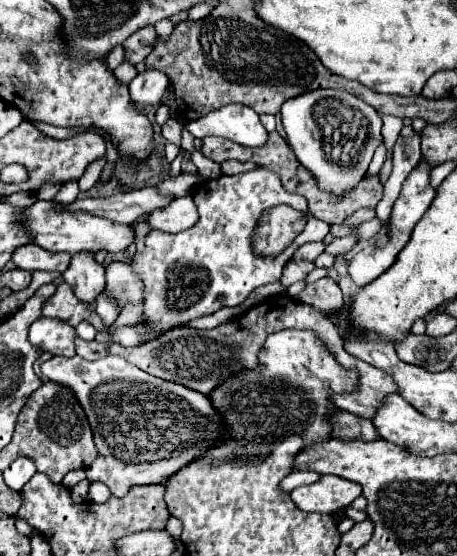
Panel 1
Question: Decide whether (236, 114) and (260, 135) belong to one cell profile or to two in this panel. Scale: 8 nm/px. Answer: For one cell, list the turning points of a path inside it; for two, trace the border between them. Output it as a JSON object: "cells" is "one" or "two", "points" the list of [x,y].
{"cells":"one","points":[[249,134]]}

